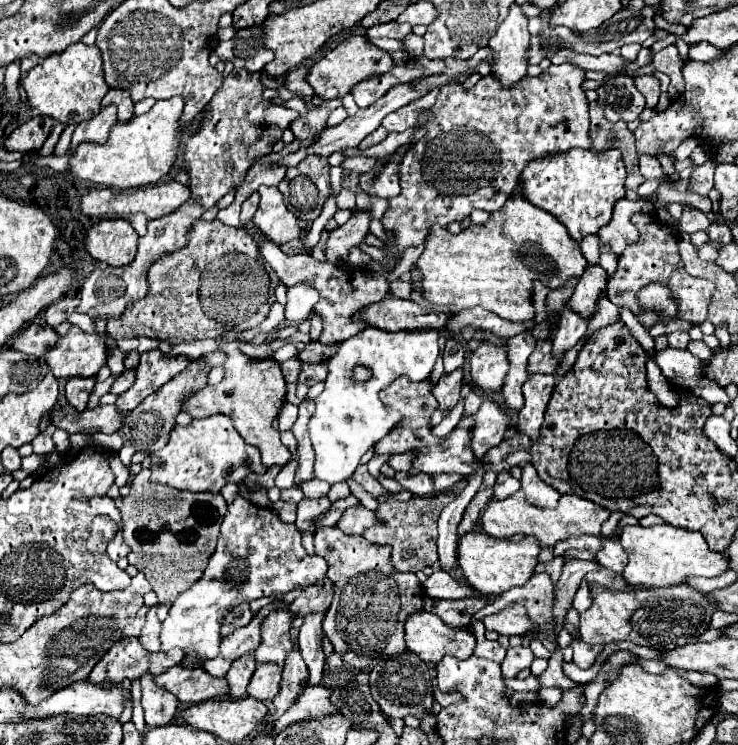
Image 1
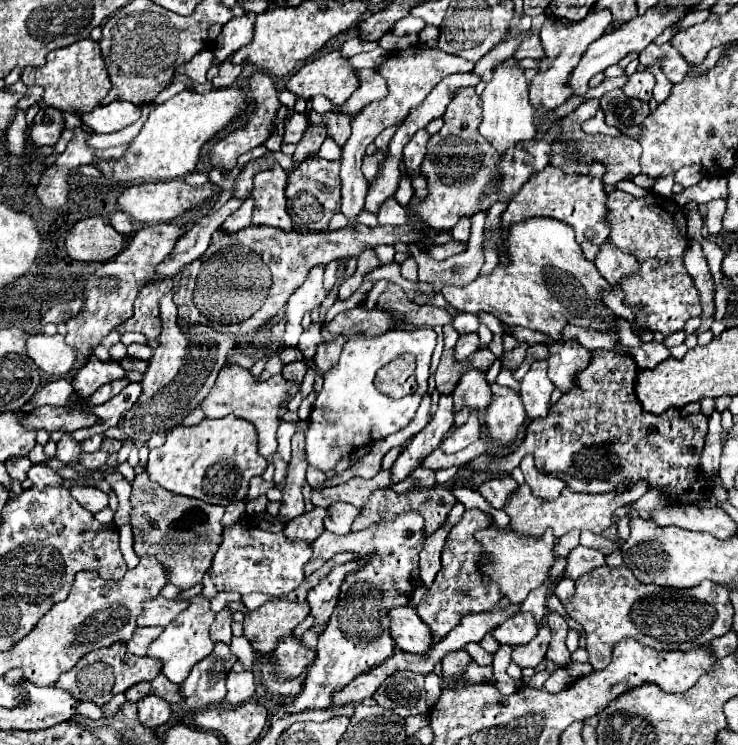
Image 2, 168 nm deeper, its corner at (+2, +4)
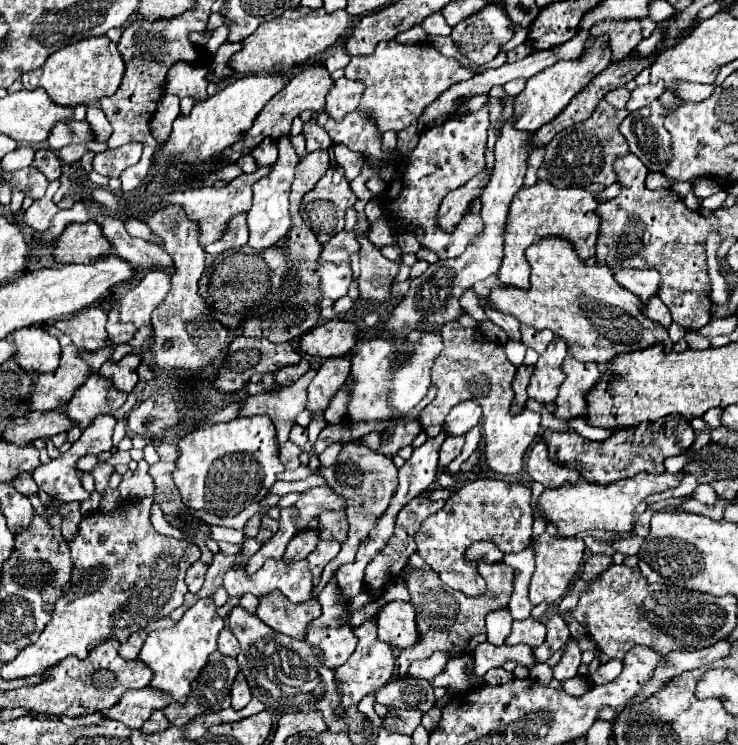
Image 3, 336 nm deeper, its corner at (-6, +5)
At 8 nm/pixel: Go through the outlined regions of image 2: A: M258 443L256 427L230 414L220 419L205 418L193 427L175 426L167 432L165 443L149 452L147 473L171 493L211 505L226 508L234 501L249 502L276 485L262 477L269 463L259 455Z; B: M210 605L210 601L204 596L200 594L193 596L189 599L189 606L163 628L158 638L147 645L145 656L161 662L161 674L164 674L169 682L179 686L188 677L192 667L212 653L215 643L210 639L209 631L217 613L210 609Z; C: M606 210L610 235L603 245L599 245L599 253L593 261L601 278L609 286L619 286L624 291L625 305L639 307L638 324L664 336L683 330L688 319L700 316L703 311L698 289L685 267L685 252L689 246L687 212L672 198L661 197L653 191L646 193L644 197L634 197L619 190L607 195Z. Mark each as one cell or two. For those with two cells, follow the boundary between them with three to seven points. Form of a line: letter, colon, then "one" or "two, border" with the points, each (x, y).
A: two, border (261, 476), (256, 474), (249, 481), (246, 499)
B: one
C: two, border (609, 238), (614, 246), (629, 253), (639, 266), (638, 272), (627, 277), (621, 286)

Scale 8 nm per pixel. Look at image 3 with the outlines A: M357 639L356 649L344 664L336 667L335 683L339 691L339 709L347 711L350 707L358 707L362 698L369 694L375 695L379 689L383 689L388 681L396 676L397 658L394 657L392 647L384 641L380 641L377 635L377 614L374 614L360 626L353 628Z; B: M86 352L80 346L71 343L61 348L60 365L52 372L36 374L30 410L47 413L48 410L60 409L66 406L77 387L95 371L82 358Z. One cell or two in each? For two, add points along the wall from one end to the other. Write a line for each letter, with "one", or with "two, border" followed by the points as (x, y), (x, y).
A: one
B: one

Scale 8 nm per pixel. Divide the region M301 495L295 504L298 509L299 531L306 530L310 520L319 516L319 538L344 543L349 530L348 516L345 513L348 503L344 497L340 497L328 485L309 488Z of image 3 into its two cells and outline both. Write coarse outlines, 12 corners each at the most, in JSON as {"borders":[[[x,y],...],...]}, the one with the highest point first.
{"borders":[[[328,485],[309,488],[295,504],[306,530],[320,513],[348,507]],[[345,509],[319,515],[319,538],[344,543],[349,522]]]}

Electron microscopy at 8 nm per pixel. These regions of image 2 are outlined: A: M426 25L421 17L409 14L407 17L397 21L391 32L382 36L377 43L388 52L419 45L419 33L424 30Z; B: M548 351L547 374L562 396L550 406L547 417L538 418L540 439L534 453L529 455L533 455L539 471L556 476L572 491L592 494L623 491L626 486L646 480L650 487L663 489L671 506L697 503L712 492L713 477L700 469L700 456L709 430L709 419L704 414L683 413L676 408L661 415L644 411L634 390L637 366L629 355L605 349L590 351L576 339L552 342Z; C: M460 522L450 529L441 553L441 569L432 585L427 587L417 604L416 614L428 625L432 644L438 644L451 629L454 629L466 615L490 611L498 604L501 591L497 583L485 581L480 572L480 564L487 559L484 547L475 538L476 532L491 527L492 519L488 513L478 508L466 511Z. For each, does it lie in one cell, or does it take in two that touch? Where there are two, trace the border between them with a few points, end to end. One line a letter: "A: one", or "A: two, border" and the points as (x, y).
A: two, border (391, 32), (398, 35), (418, 34)
B: two, border (591, 351), (591, 359), (588, 364), (575, 377), (571, 388), (562, 394)
C: one

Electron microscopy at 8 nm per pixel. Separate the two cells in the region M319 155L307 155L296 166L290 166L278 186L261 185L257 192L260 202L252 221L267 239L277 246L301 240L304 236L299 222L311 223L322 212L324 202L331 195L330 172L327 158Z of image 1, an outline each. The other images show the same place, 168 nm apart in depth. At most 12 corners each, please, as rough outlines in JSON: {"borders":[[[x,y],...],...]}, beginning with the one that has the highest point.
{"borders":[[[307,155],[277,186],[299,222],[332,192],[327,158]],[[261,185],[252,221],[277,246],[301,240],[277,186]]]}

